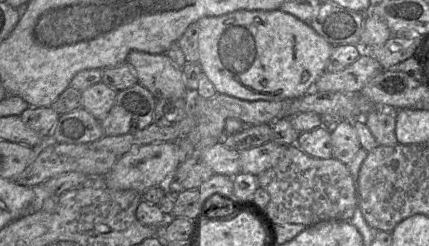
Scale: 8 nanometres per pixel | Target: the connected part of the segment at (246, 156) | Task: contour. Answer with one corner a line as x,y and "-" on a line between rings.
269,141
261,146
249,148
239,151
241,160
241,172
258,176
262,172
274,167
284,152
284,147
288,145
280,145
273,141

